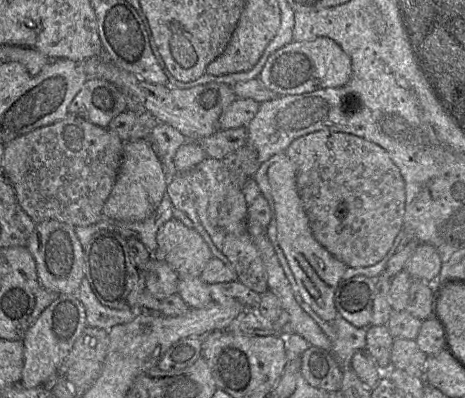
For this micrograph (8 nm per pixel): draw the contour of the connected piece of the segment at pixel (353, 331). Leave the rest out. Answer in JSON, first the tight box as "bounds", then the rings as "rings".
{"bounds":[267,206,367,367],"rings":[[[270,206],[270,220],[267,224],[267,237],[270,240],[277,259],[284,271],[284,274],[291,286],[293,296],[300,307],[316,322],[324,334],[331,340],[332,354],[341,366],[347,367],[351,363],[354,353],[366,347],[367,328],[357,328],[340,316],[337,311],[336,318],[331,322],[321,319],[318,314],[298,295],[299,288],[296,288],[295,277],[291,275],[287,262],[276,243],[275,221],[273,219],[272,206]]]}

